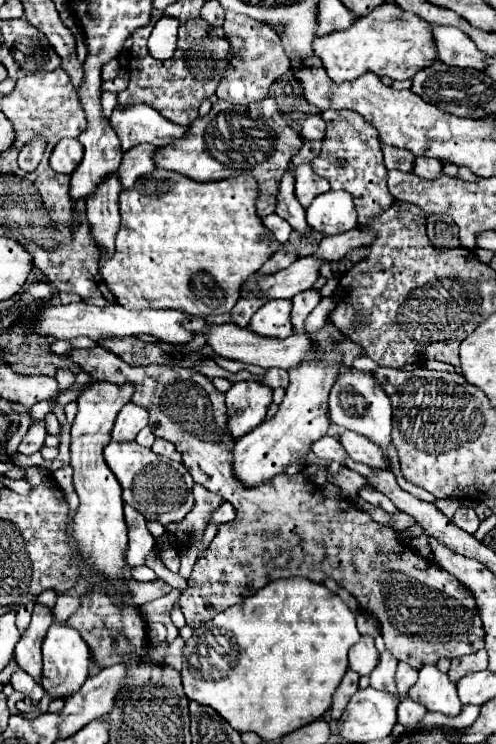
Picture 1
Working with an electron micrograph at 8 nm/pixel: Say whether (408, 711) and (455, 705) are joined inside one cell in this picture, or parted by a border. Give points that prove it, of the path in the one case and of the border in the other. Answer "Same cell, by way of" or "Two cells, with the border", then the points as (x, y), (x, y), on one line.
Two cells, with the border (409, 696), (410, 699), (412, 699), (412, 701), (425, 705), (427, 712)

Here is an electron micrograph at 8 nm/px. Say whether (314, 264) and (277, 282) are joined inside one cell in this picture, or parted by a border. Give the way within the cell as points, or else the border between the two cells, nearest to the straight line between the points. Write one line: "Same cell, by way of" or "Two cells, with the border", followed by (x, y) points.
Same cell, by way of (295, 278)

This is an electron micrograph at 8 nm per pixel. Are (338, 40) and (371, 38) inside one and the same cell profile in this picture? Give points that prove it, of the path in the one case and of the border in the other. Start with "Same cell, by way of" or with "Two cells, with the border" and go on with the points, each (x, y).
Same cell, by way of (355, 37)

